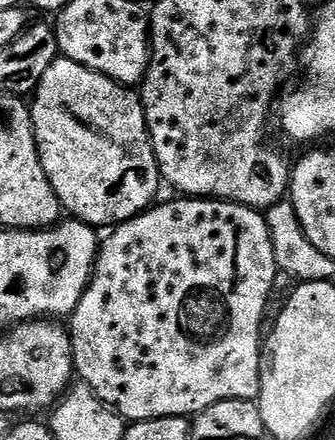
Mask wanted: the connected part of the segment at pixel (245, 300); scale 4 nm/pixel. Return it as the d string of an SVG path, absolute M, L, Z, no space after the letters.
M163 200L147 209L139 217L133 217L131 221L123 221L111 232L114 234L107 241L105 238L101 242L94 275L90 278L90 286L84 291L82 301L76 307L76 311L68 318L75 374L88 387L92 387L92 391L104 404L115 409L121 417L126 418L127 422L167 417L168 415L190 417L203 413L208 407L212 407L212 403L220 403L228 399L253 401L257 398L260 387L260 367L262 366L262 346L264 344L262 316L266 313L266 304L270 301L274 280L280 277L266 218L259 210L250 209L246 205L237 205L231 201L178 200L182 201L164 202L165 200Z

